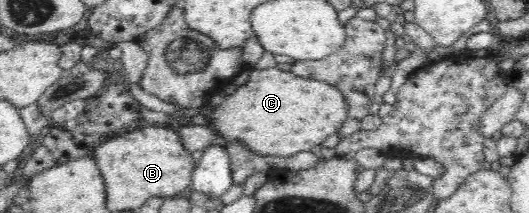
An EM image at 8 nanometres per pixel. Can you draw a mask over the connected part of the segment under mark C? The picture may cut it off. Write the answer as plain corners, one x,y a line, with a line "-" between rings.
276,67
249,69
248,82
209,111
209,122
220,142
240,140
258,155
288,157
310,151
344,126
348,105
336,87
316,79
300,79

